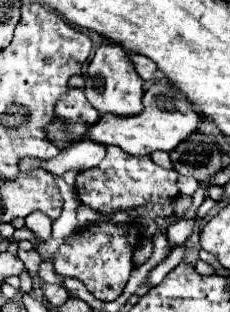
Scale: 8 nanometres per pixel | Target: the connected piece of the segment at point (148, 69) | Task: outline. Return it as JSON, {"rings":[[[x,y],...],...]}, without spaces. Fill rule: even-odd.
{"rings":[[[133,54],[131,56],[133,64],[135,64],[135,70],[137,74],[143,78],[143,80],[163,80],[163,72],[157,70],[157,64],[153,60],[149,60],[147,56],[141,56],[141,54]]]}

